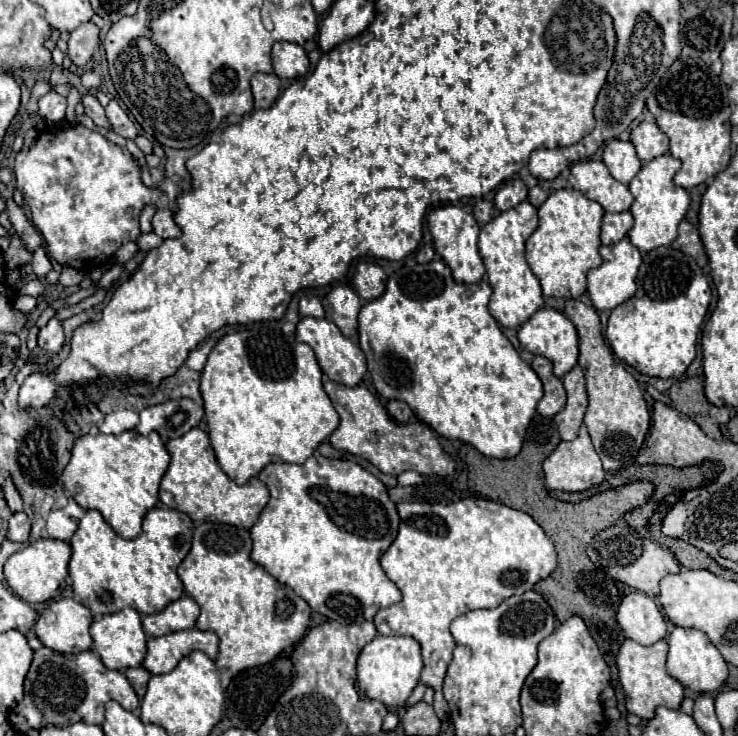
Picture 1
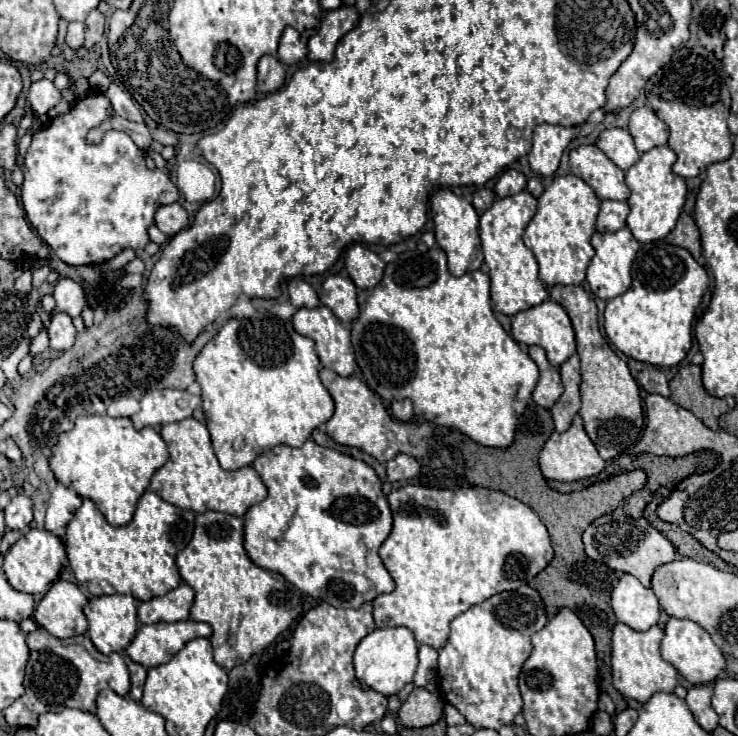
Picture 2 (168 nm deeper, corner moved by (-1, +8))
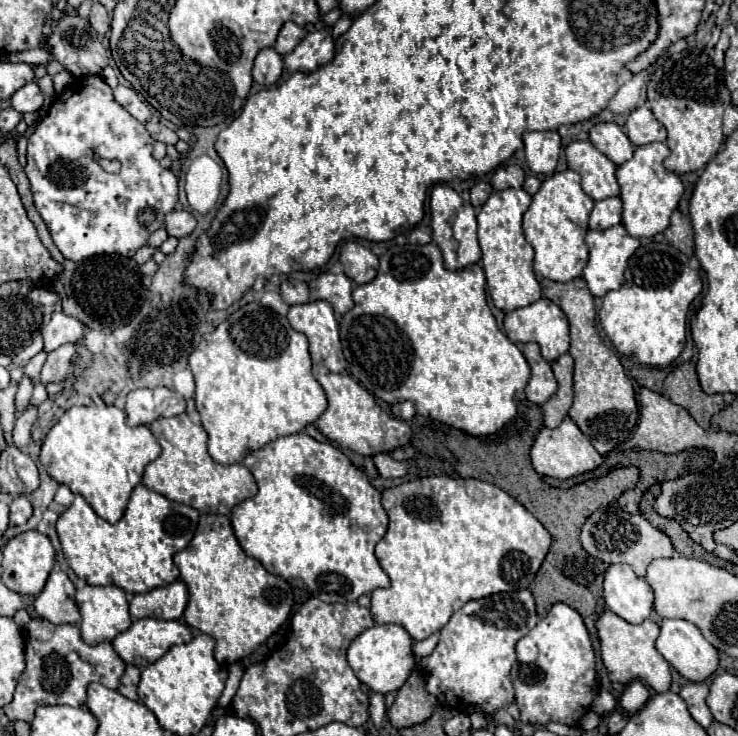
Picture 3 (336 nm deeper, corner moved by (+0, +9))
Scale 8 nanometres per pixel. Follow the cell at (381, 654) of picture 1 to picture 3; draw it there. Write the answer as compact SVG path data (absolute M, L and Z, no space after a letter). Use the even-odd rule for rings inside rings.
M373 625L371 629L365 629L353 639L353 643L347 649L347 663L357 675L357 679L371 687L375 693L397 691L415 667L411 645L413 639L401 625Z

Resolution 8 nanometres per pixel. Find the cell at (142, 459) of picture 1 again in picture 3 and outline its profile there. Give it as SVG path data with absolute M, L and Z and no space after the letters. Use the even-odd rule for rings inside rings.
M89 405L71 407L59 417L43 439L39 461L55 481L67 485L75 495L83 495L99 517L115 523L123 517L131 489L159 453L161 447L149 427L129 427L123 409L115 405Z

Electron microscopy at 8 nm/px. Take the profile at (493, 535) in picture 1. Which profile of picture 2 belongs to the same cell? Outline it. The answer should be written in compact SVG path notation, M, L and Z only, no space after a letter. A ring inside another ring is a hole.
M404 486L388 496L394 528L380 546L380 558L396 582L396 590L378 596L374 604L374 620L378 628L406 626L414 632L418 644L440 650L450 638L450 620L466 612L470 606L488 600L494 594L516 590L542 572L554 552L550 534L530 506L520 500L482 486L458 490L436 490L424 486Z

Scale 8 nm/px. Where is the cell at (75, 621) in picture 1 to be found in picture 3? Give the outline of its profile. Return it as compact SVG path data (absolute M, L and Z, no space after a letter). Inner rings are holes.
M53 571L43 587L43 591L35 599L35 611L39 617L61 625L61 623L77 623L79 609L75 605L75 585L63 571Z

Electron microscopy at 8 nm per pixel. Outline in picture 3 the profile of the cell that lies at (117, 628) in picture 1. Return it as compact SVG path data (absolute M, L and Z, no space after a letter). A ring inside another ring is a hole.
M83 585L75 593L75 601L81 613L81 637L89 645L111 641L131 625L127 593L117 585Z

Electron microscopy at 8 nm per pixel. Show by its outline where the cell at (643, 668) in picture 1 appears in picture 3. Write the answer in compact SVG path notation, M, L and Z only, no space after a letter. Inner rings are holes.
M607 609L597 617L597 635L601 641L601 659L607 667L611 681L631 683L633 679L641 679L643 683L647 683L657 693L663 693L669 689L671 669L669 669L669 663L655 649L655 629L659 629L659 625L653 623L653 619L645 619L641 625L631 625ZM637 629L641 633L637 633ZM647 631L653 631L653 633L647 633ZM631 645L635 645L635 647L631 647Z

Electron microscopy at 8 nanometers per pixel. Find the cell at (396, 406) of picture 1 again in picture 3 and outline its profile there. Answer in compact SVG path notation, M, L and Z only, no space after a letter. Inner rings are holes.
M401 401L401 403L395 403L395 405L391 407L391 411L393 411L395 417L407 421L407 419L411 419L411 417L415 415L415 405L413 405L411 401Z

